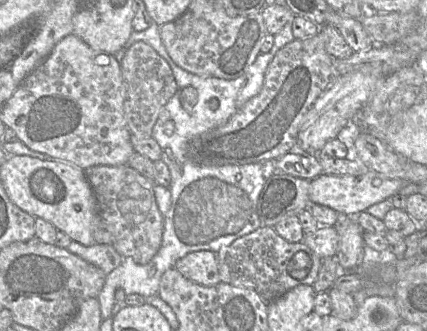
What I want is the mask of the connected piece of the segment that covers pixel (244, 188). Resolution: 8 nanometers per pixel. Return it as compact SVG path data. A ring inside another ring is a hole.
M153 22L143 31L133 30L124 47L114 54L114 56L120 62L126 50L131 45L135 42L143 41L151 46L169 64L178 85L177 92L160 111L152 130L152 138L155 139L162 150L161 161L168 166L171 175L171 183L168 188L156 183L154 184L154 195L159 211L164 216L164 227L160 249L151 261L153 261L155 272L161 273L162 276L164 272L174 267L177 260L188 253L202 250L217 253L220 249L229 246L236 239L262 226L257 213L258 198L266 181L263 176L262 162L244 165L200 166L193 163L187 157L187 149L189 143L195 137L225 124L249 99L260 92L269 63L279 49L295 38L292 32L292 22L287 22L282 30L274 35L274 44L269 52L260 53L241 76L236 79L227 80L195 75L176 65L161 40L159 29L160 26ZM188 86L194 87L198 93L198 101L191 111L183 109L180 103L181 90Z

